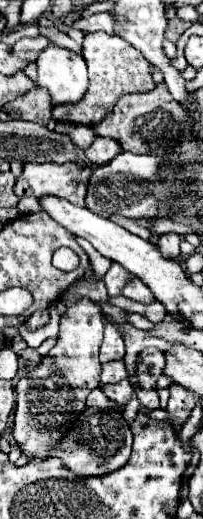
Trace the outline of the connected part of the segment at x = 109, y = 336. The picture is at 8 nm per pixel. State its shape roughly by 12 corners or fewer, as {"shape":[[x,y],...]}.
{"shape":[[106,324],[100,362],[124,358],[124,340],[114,324]]}

